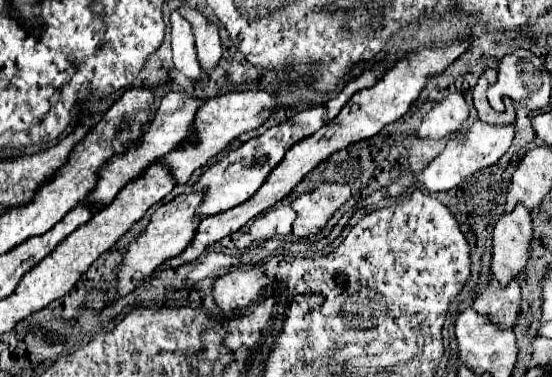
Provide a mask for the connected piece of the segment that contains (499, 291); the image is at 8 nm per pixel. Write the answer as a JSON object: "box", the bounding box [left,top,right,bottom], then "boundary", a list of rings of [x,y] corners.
{"box":[473,280,521,328],"boundary":[[[491,280],[485,290],[481,290],[473,302],[473,308],[481,314],[493,316],[501,326],[511,328],[517,320],[521,304],[521,290],[515,280],[507,286],[501,286],[497,280]]]}

